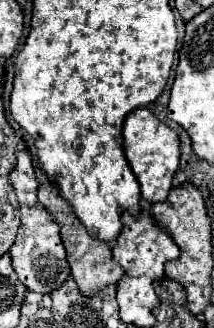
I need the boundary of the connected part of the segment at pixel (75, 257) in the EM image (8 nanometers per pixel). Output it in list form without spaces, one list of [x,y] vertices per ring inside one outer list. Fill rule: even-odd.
[[[52,183],[40,185],[38,201],[52,215],[52,219],[62,227],[62,243],[66,247],[66,257],[68,257],[68,265],[70,265],[70,271],[72,271],[72,279],[82,289],[82,295],[94,295],[94,293],[98,293],[98,289],[104,289],[106,285],[116,285],[122,279],[124,269],[112,259],[110,245],[88,235],[88,231],[78,221],[78,217],[74,217],[70,205],[60,197],[56,185],[52,185]]]

